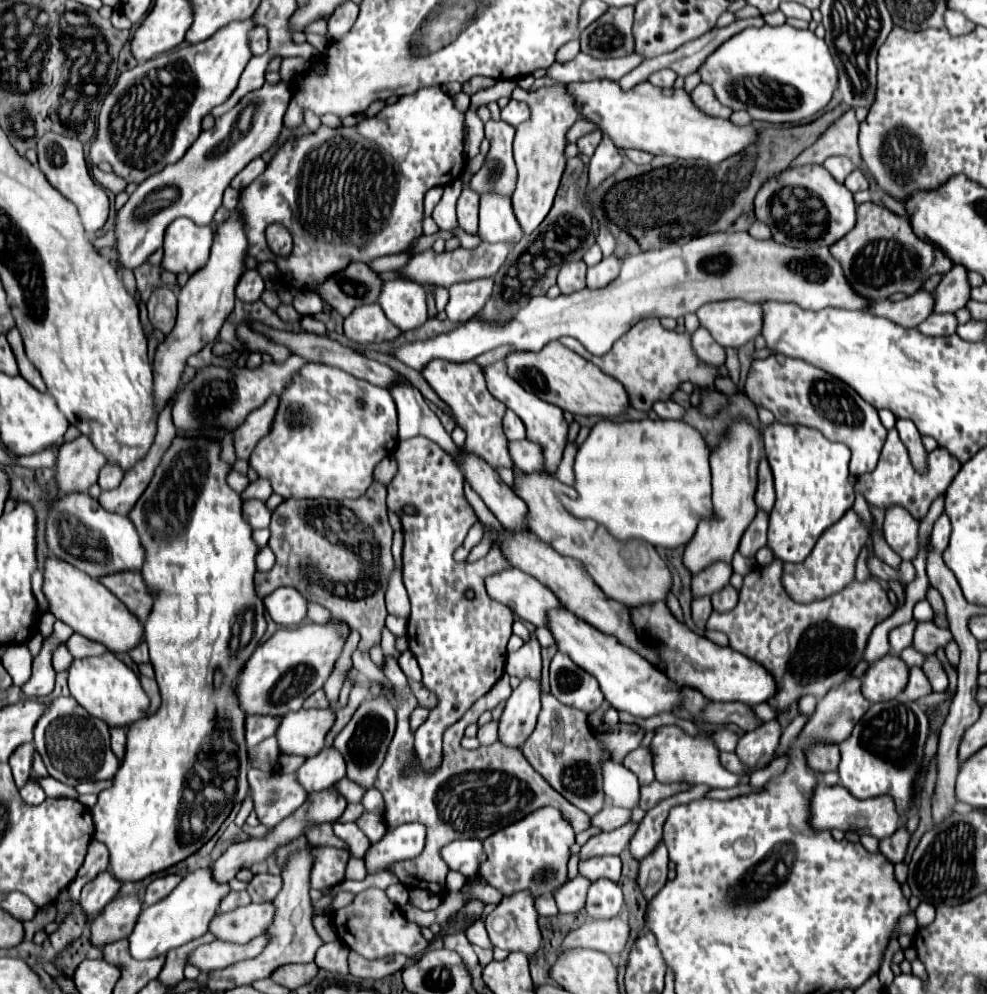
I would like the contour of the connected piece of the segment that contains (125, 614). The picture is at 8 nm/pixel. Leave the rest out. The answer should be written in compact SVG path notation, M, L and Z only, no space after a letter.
M51 556L45 562L45 582L43 592L49 600L49 608L57 620L69 624L77 634L83 634L89 640L103 644L113 654L123 654L139 646L145 638L143 622L127 610L127 606L111 594L101 582L87 578L81 570L75 570L71 564Z

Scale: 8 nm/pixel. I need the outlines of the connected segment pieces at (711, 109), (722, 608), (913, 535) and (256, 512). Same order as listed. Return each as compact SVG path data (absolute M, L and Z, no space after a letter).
M699 84L693 92L691 92L691 100L695 102L695 106L699 106L705 114L711 114L711 116L717 116L717 118L729 118L733 114L731 108L723 106L717 102L715 98L715 92L709 84Z
M727 584L721 592L711 594L713 608L715 608L717 612L727 612L727 610L735 608L735 606L737 606L737 594L739 594L739 592L737 592L731 584Z
M893 506L885 512L885 540L903 558L917 554L917 528L919 522L901 506Z
M251 498L251 500L243 502L243 516L247 518L247 522L251 522L253 530L267 528L269 520L271 520L271 514L273 514L273 510L263 500Z

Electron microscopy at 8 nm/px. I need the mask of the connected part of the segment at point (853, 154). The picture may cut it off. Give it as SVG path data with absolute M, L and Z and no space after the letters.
M847 110L819 136L819 140L813 146L801 152L789 164L789 168L797 168L805 164L823 164L829 156L849 156L859 166L861 154L857 148L857 132L859 132L859 122L855 120L855 112Z

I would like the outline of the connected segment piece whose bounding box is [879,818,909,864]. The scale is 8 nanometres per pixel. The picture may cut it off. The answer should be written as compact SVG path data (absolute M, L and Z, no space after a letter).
M903 818L901 828L899 828L891 838L883 838L883 840L879 842L879 850L881 850L881 854L883 854L889 862L899 864L899 862L903 862L903 858L905 858L907 844L909 844L909 834L905 832L905 818Z

